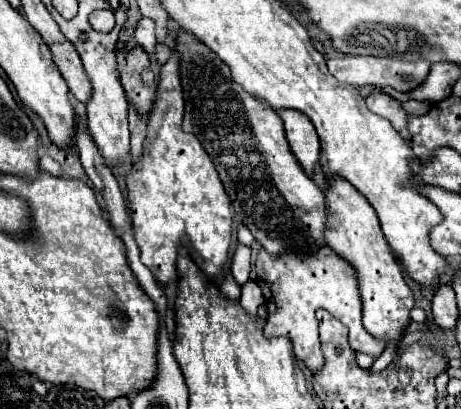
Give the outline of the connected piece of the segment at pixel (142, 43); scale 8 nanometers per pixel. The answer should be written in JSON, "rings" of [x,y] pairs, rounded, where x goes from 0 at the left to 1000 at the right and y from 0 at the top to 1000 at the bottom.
{"rings":[[[308,42],[306,51],[293,66],[293,105],[302,115],[310,115],[323,134],[323,144],[332,154],[341,154],[341,134],[336,134],[336,115],[341,115],[341,95],[336,95],[336,51]]]}

